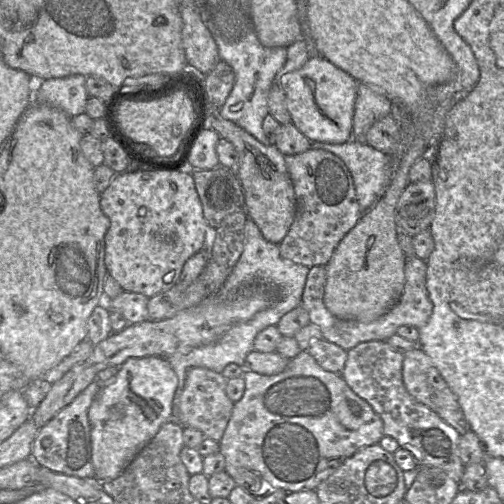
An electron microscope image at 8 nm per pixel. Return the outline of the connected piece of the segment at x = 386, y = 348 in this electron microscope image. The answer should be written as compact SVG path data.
M386 341L363 342L347 354L342 378L382 419L384 435L394 438L401 448L409 451L418 466L439 468L460 483L464 471L458 447L460 434L408 393L402 377L403 354L394 351Z

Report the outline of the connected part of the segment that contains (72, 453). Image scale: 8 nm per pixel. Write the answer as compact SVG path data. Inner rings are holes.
M97 380L93 381L72 403L60 410L44 427L39 429L31 451L31 458L36 464L54 472L79 478L95 476L88 411L101 387ZM47 437L51 439L51 445L49 448L43 448L42 440Z

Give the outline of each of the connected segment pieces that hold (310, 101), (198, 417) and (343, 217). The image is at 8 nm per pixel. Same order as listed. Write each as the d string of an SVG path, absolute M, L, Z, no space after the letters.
M312 54L304 66L282 76L291 123L309 140L343 144L352 139L358 82L324 57Z
M191 368L184 383L184 389L178 400L178 421L184 428L199 430L206 438L220 442L230 420L234 403L226 394L227 379L210 369Z
M310 148L303 153L284 157L295 192L296 214L287 235L279 244L280 255L309 268L326 266L338 244L363 215L357 201L352 175L339 157L323 149Z

